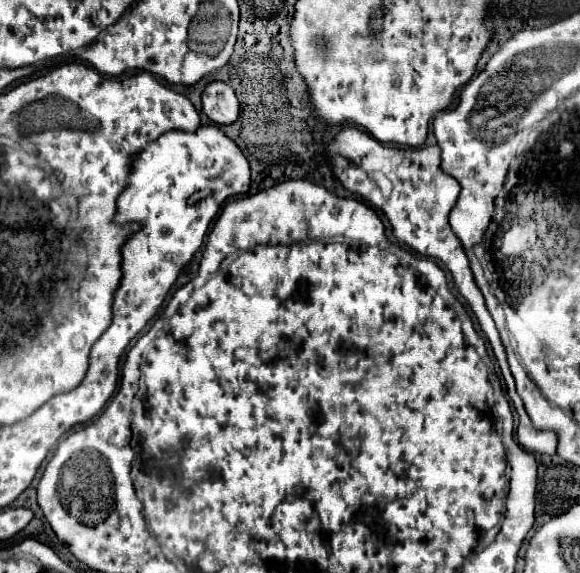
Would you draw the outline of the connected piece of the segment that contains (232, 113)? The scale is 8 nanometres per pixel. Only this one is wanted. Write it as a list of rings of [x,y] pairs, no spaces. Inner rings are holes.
[[[211,81],[201,93],[201,109],[213,123],[229,125],[239,115],[239,101],[227,83]]]

